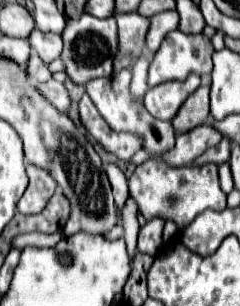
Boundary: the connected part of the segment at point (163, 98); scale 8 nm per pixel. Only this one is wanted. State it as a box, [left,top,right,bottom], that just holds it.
[144,74,200,120]

